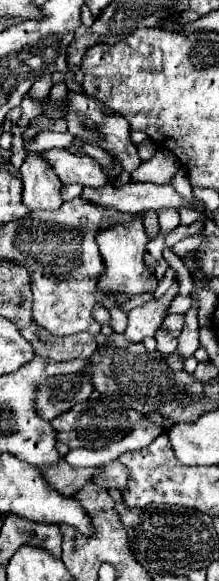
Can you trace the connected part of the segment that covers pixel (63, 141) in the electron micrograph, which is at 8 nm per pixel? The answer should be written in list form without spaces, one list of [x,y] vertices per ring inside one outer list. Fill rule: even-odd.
[[[41,132],[37,134],[29,144],[25,144],[27,152],[45,152],[51,148],[69,148],[71,146],[71,134],[69,132]]]

